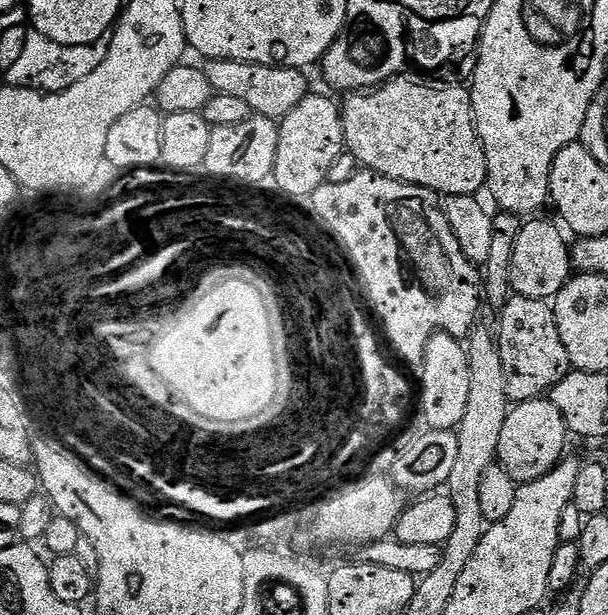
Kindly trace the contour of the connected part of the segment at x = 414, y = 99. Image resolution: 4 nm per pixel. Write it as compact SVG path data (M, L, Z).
M402 75L368 91L358 91L344 98L341 105L341 122L345 136L345 148L355 155L358 166L373 173L387 175L387 179L406 181L419 187L427 187L438 195L472 197L486 188L489 172L485 149L477 133L473 119L473 94L461 83L426 83L421 79L408 81Z

